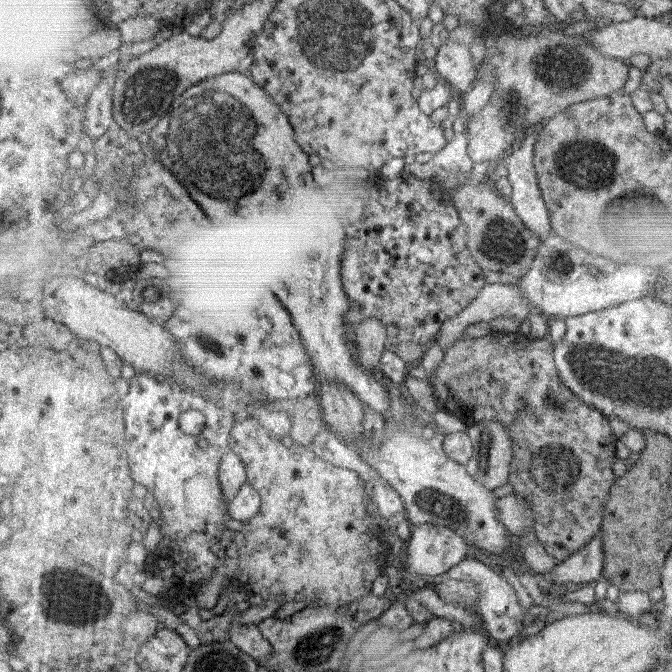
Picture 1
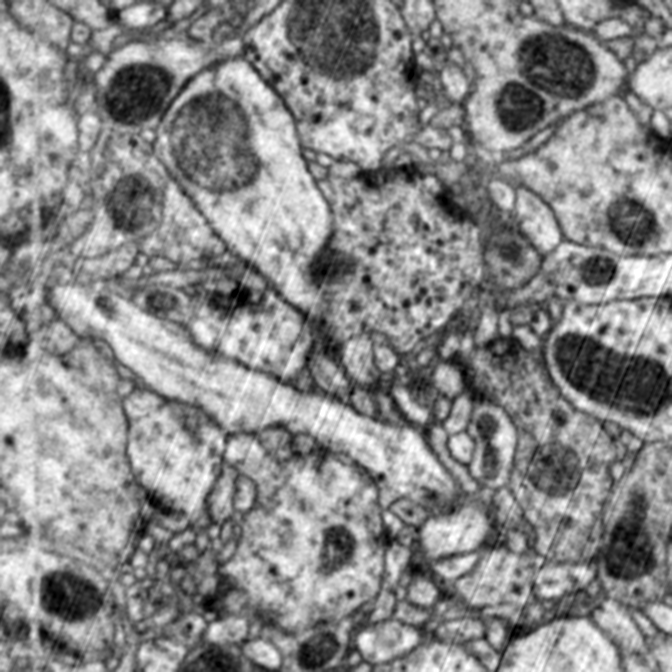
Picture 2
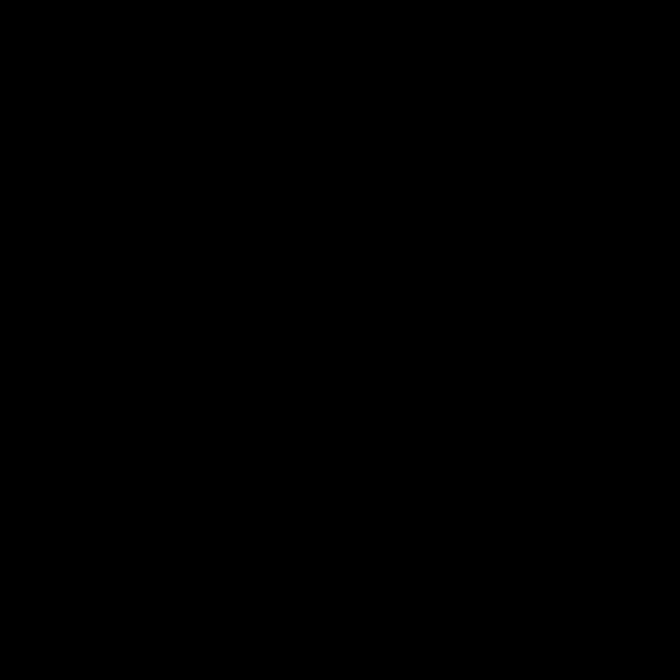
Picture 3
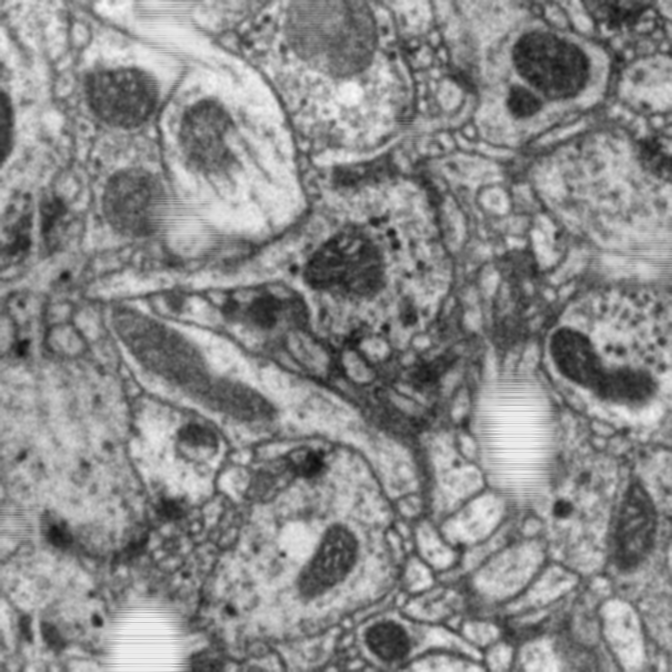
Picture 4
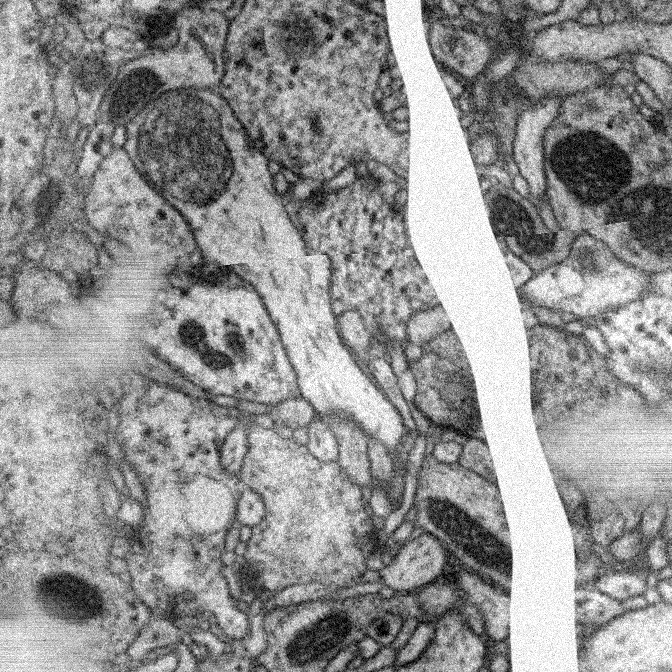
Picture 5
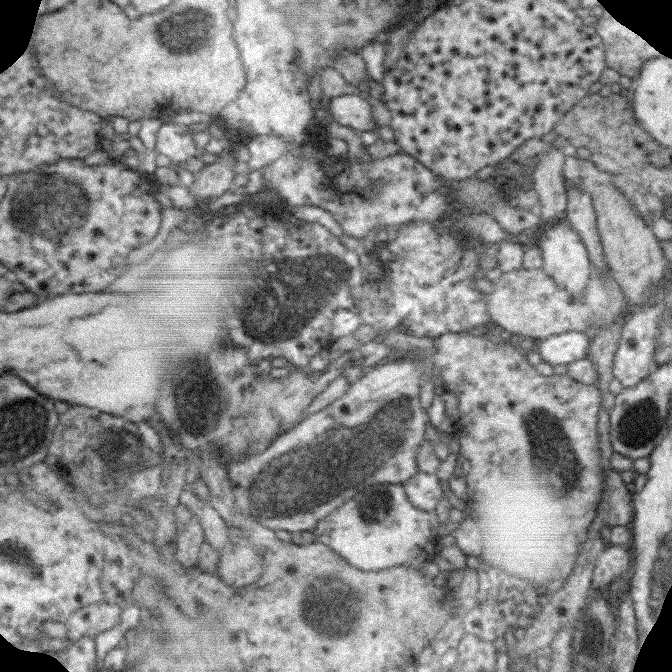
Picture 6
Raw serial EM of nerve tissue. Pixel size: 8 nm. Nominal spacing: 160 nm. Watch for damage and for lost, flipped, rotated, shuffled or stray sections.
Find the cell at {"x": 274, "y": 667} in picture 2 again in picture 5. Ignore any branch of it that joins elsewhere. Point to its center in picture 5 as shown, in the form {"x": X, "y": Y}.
{"x": 175, "y": 563}

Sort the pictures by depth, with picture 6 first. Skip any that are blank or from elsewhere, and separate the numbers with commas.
6, 4, 2, 1, 5

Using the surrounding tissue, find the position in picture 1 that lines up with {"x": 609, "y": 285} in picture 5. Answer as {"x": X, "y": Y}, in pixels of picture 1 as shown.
{"x": 575, "y": 288}

